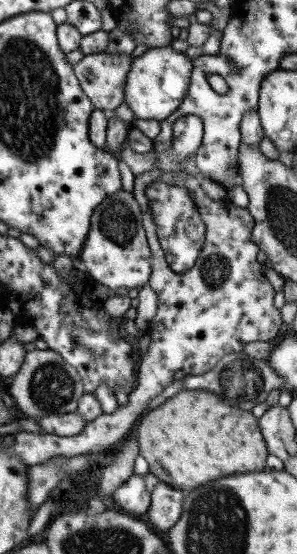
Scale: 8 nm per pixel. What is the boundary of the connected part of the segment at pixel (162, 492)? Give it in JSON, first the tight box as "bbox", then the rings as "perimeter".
{"bbox":[146,483,183,531],"perimeter":[[[159,483],[153,490],[152,504],[146,517],[159,528],[159,531],[167,531],[180,518],[181,503],[183,503],[181,491],[171,489],[167,483]]]}

